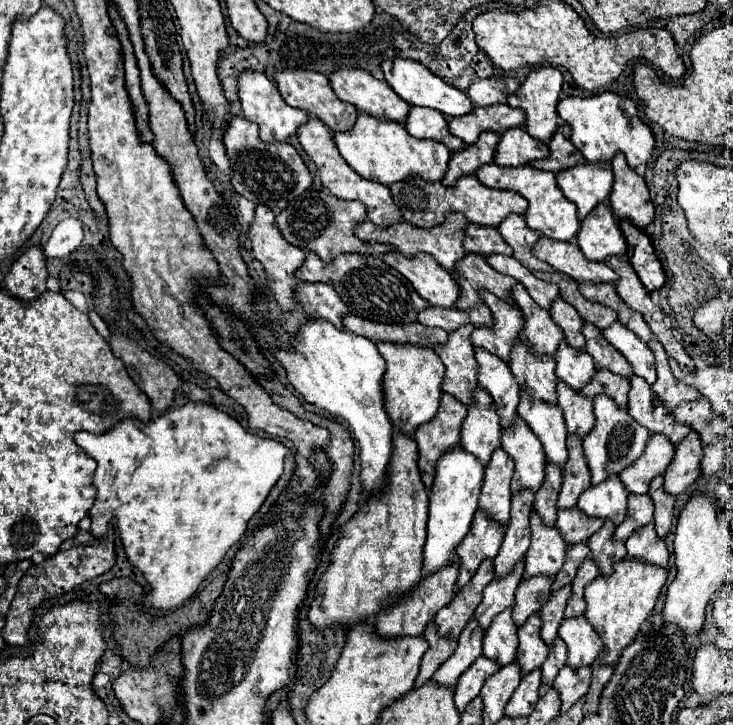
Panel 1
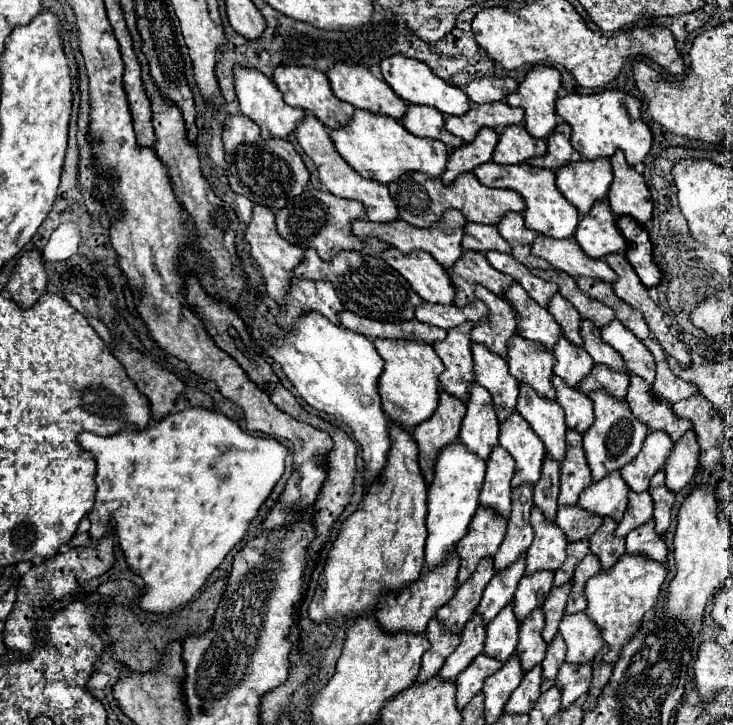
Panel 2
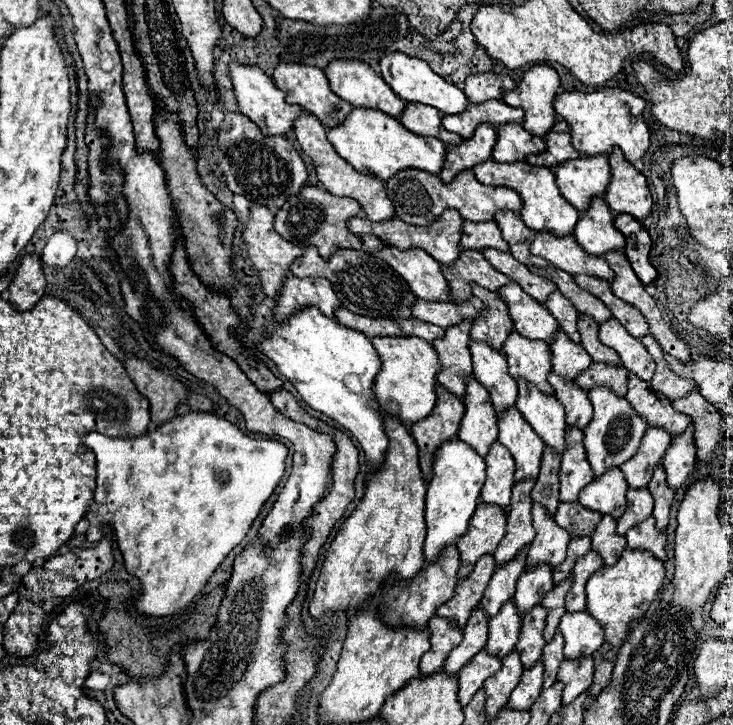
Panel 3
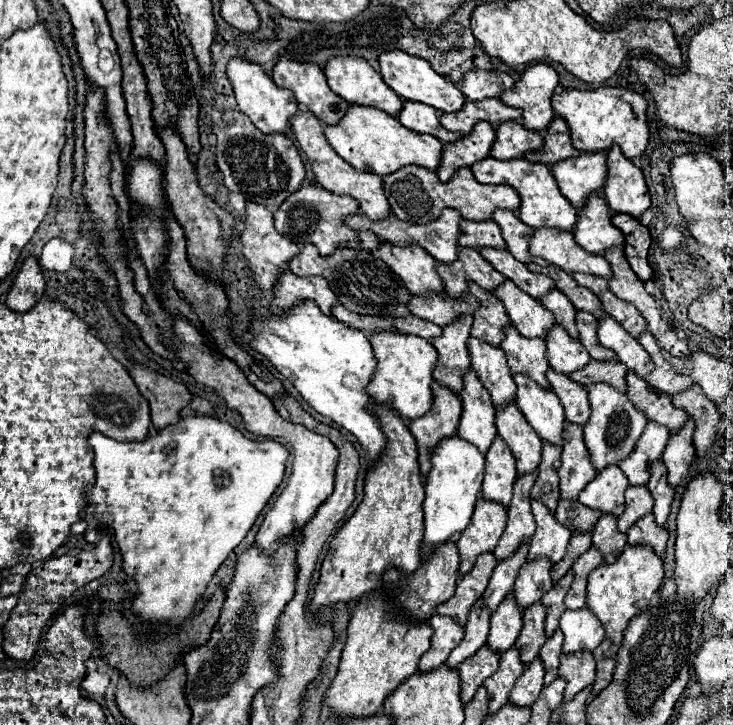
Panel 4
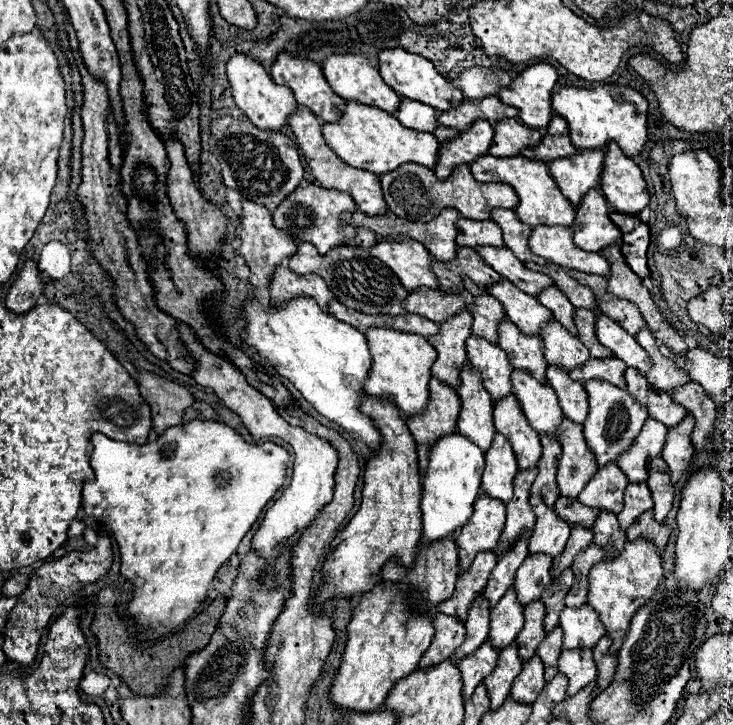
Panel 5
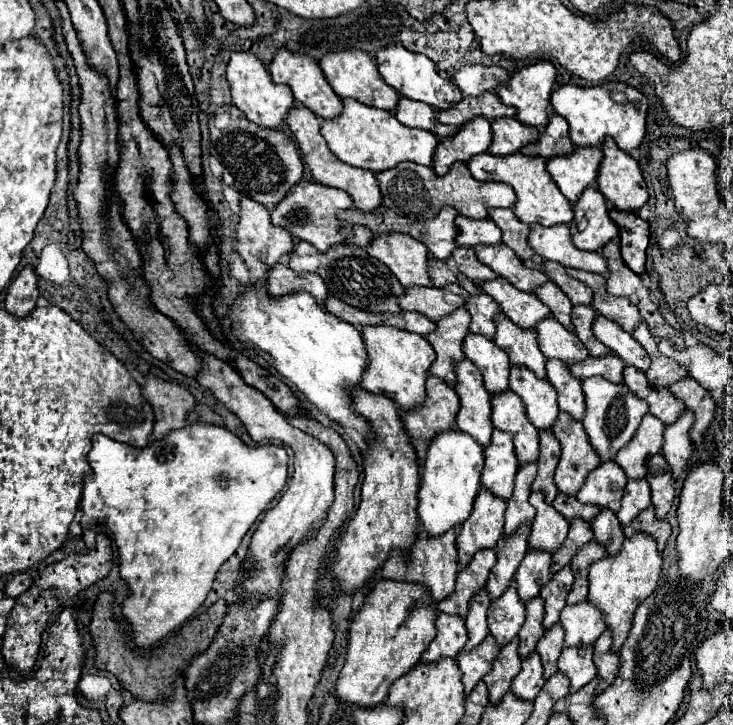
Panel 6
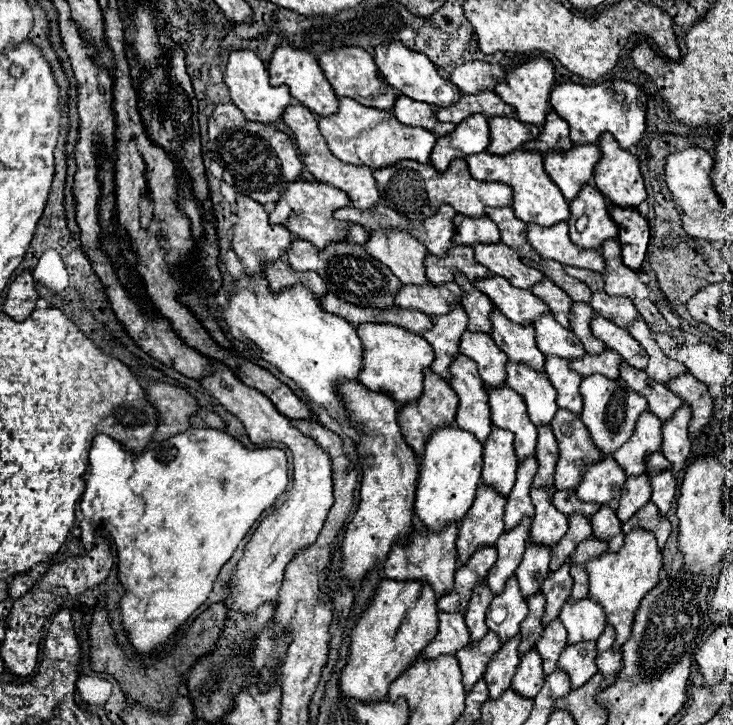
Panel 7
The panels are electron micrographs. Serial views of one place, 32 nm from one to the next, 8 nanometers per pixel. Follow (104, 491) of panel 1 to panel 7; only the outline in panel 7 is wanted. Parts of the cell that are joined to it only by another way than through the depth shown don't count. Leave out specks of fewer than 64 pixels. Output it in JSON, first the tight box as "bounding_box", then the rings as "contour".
{"bounding_box":[80,428,288,654],"contour":[[[188,428],[182,434],[174,434],[170,436],[166,442],[158,442],[154,448],[144,450],[140,456],[126,450],[120,442],[112,440],[110,436],[98,434],[95,436],[90,450],[90,470],[86,474],[86,490],[82,494],[80,500],[80,510],[84,514],[84,520],[80,522],[82,528],[82,540],[86,542],[86,538],[90,538],[90,526],[94,528],[106,528],[108,534],[112,536],[114,544],[116,544],[116,552],[118,552],[118,578],[126,588],[126,594],[120,600],[120,618],[122,624],[126,626],[128,638],[132,642],[132,646],[136,648],[138,654],[156,654],[158,650],[164,648],[164,644],[168,644],[168,640],[172,640],[174,632],[206,602],[214,580],[220,572],[220,568],[228,562],[228,558],[234,554],[234,550],[238,548],[238,544],[242,542],[242,538],[248,534],[248,530],[252,528],[254,522],[258,522],[258,518],[270,510],[274,506],[274,502],[278,500],[280,494],[286,492],[288,486],[288,458],[284,454],[284,450],[280,448],[258,448],[258,450],[248,450],[242,446],[240,440],[236,440],[234,436],[230,436],[226,430],[216,430],[216,428]]]}

